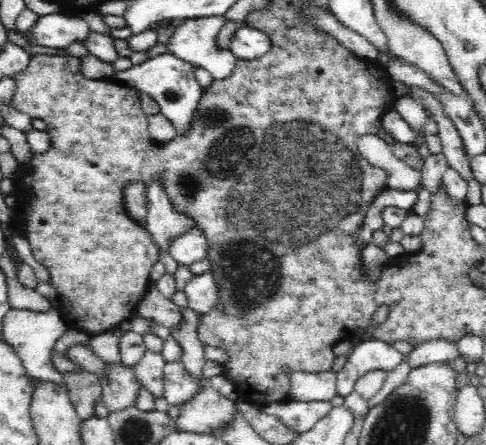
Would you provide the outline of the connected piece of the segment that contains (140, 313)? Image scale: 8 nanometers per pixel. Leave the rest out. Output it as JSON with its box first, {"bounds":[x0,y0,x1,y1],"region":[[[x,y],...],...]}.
{"bounds":[132,281,180,331],"region":[[[155,281],[147,284],[147,294],[139,300],[132,319],[144,318],[155,321],[171,331],[172,327],[180,325],[180,308],[160,295]]]}

